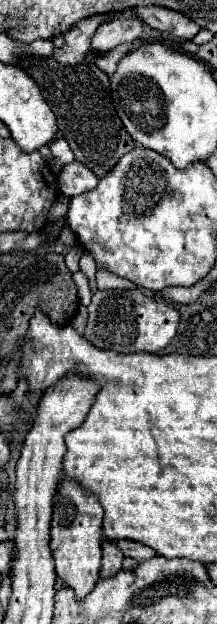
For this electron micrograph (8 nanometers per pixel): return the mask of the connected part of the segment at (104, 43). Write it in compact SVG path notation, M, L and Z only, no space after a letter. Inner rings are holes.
M113 18L109 22L99 24L99 28L95 30L93 38L91 38L91 50L105 54L109 50L113 50L115 46L119 46L121 42L135 42L137 38L141 38L141 20L119 20Z

